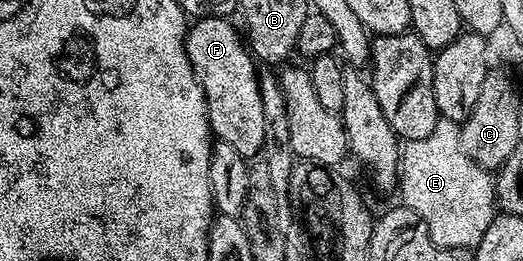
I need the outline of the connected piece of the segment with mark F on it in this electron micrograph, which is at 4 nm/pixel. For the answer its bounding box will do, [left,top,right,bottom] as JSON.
[185,16,264,158]

